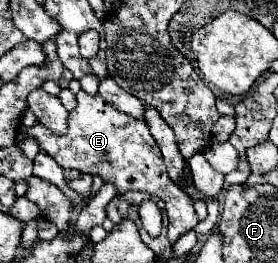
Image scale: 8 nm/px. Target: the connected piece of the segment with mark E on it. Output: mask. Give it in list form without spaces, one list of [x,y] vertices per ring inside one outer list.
[[[85,91],[77,93],[77,109],[69,113],[67,135],[57,137],[47,127],[41,127],[41,123],[33,127],[19,127],[17,135],[33,137],[39,143],[39,149],[53,157],[63,169],[85,171],[113,183],[117,193],[135,189],[161,197],[167,207],[168,239],[172,245],[183,233],[191,231],[199,223],[193,201],[169,179],[161,151],[157,151],[157,143],[153,135],[149,135],[147,123],[143,119],[133,119],[115,107],[109,107],[101,95],[87,95]]]

